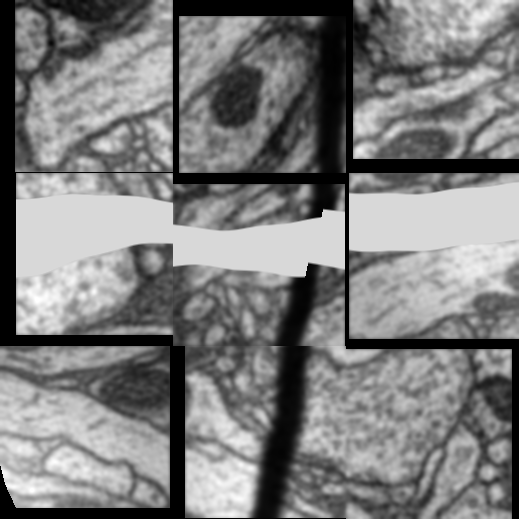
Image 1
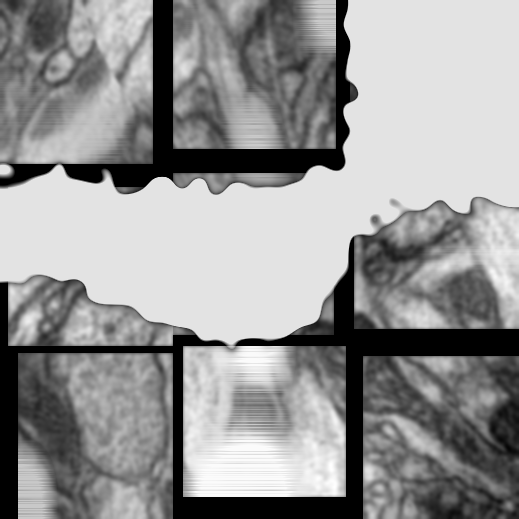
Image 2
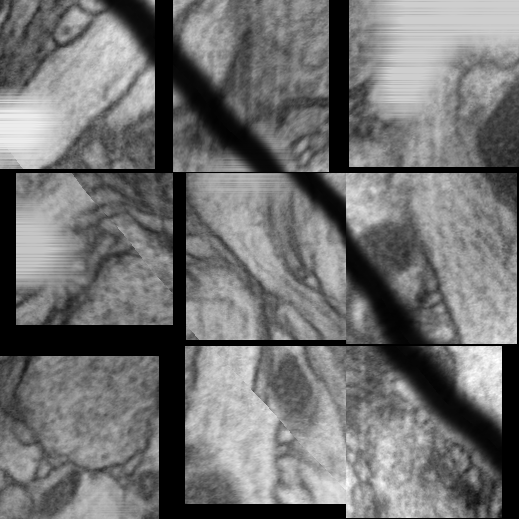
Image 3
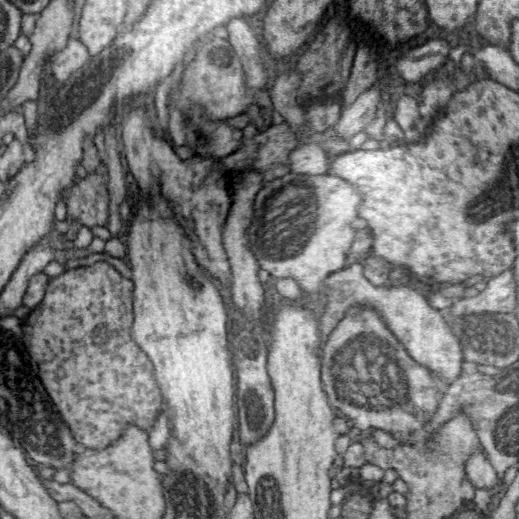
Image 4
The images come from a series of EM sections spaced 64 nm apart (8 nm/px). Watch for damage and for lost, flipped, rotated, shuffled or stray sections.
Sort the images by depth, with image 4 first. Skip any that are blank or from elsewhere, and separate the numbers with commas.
4, 2, 3, 1

